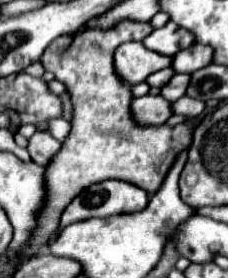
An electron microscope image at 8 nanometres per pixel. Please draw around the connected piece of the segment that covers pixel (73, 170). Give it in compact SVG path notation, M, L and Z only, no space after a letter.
M120 22L116 24L114 28L110 30L80 30L76 32L74 36L62 36L58 40L54 40L54 44L50 44L42 56L42 66L46 70L50 70L54 74L56 80L60 80L64 86L66 86L66 92L70 94L70 100L72 100L72 106L74 106L74 114L72 114L72 120L70 120L70 132L66 136L66 140L62 142L62 148L52 156L52 160L46 164L46 174L44 174L44 188L46 188L46 196L44 196L44 204L42 208L38 210L38 216L36 216L36 228L32 230L32 236L28 240L28 246L24 244L18 252L18 256L22 256L22 260L26 258L34 258L38 256L40 248L46 246L46 242L50 240L50 236L54 234L54 230L58 228L58 220L60 220L60 214L62 210L74 200L74 196L78 196L84 188L88 188L90 184L94 182L104 182L104 180L110 180L110 178L116 178L116 180L124 180L124 182L130 182L130 184L136 184L140 188L144 188L148 194L154 194L168 168L172 166L176 154L182 150L182 148L188 148L190 146L190 140L192 140L192 126L188 122L184 124L178 124L174 128L162 124L162 126L150 126L150 128L142 128L138 126L132 116L130 116L130 100L132 100L132 94L130 94L130 86L128 84L122 84L118 80L118 76L114 76L114 48L118 48L120 44L128 42L128 40L142 40L144 36L148 36L152 32L150 24L148 22Z

